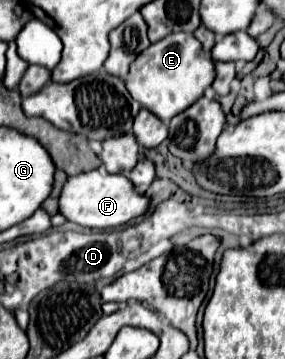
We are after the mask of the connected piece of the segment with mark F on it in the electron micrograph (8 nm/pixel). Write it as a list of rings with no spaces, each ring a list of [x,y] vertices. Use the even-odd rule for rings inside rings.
[[[93,169],[89,173],[81,173],[75,177],[69,177],[61,199],[59,199],[59,211],[73,223],[79,223],[89,229],[113,229],[127,225],[129,221],[141,217],[147,213],[151,205],[151,199],[141,195],[129,177],[125,175],[111,175],[103,169]]]

